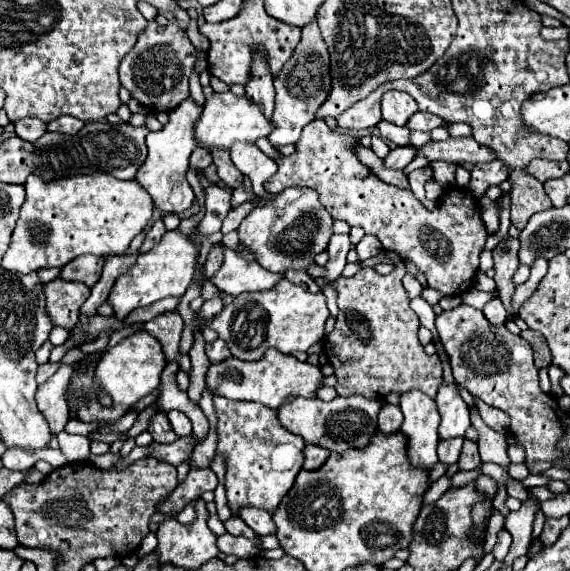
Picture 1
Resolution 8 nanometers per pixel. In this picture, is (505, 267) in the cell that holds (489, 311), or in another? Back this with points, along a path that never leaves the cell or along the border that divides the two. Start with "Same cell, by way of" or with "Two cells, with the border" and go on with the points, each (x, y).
Two cells, with the border (496, 294), (500, 298), (500, 301), (502, 301), (502, 303), (504, 304), (504, 307), (506, 308), (507, 320)

